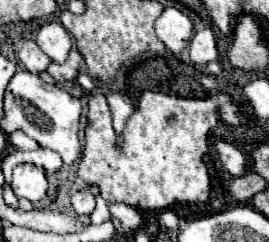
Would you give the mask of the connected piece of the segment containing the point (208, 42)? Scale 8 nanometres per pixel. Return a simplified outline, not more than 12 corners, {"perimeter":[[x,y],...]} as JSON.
{"perimeter":[[203,27],[189,41],[195,65],[217,59],[211,27]]}

